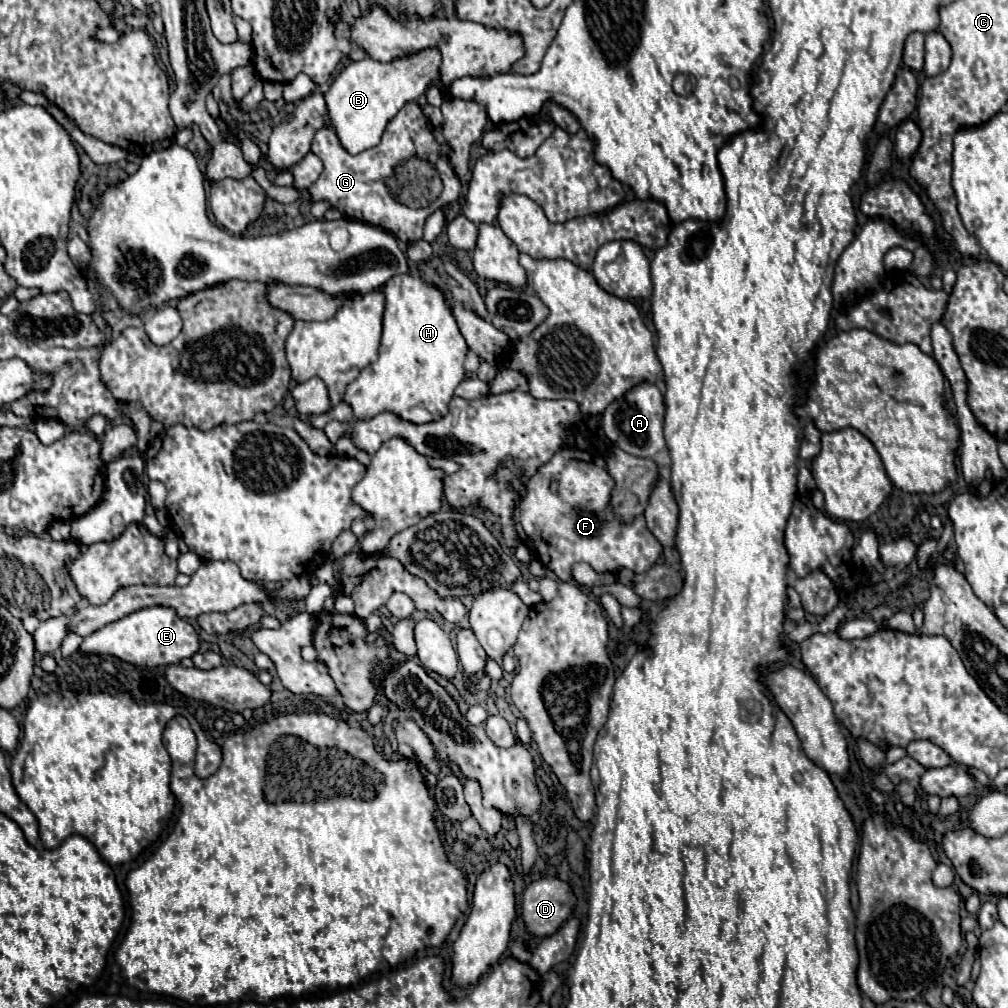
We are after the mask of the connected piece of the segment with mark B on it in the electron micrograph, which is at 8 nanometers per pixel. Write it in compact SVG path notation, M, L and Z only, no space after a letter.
M423 48L415 54L395 58L387 64L363 58L351 62L325 92L325 102L333 128L337 128L339 140L347 152L363 152L373 148L381 140L381 132L389 120L411 100L419 100L427 88L439 80L441 52L437 48Z

